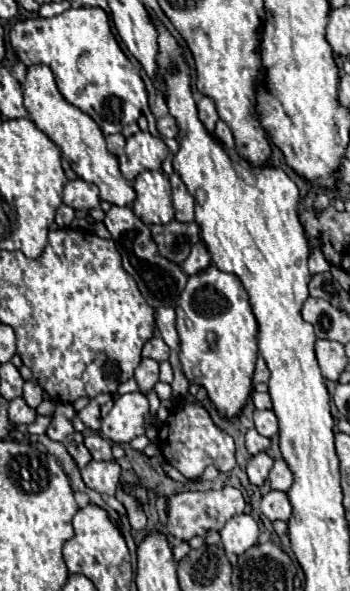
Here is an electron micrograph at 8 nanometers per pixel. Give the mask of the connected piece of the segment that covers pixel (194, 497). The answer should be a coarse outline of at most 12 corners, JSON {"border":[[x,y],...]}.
{"border":[[240,489],[168,499],[168,533],[190,541],[244,513]]}

